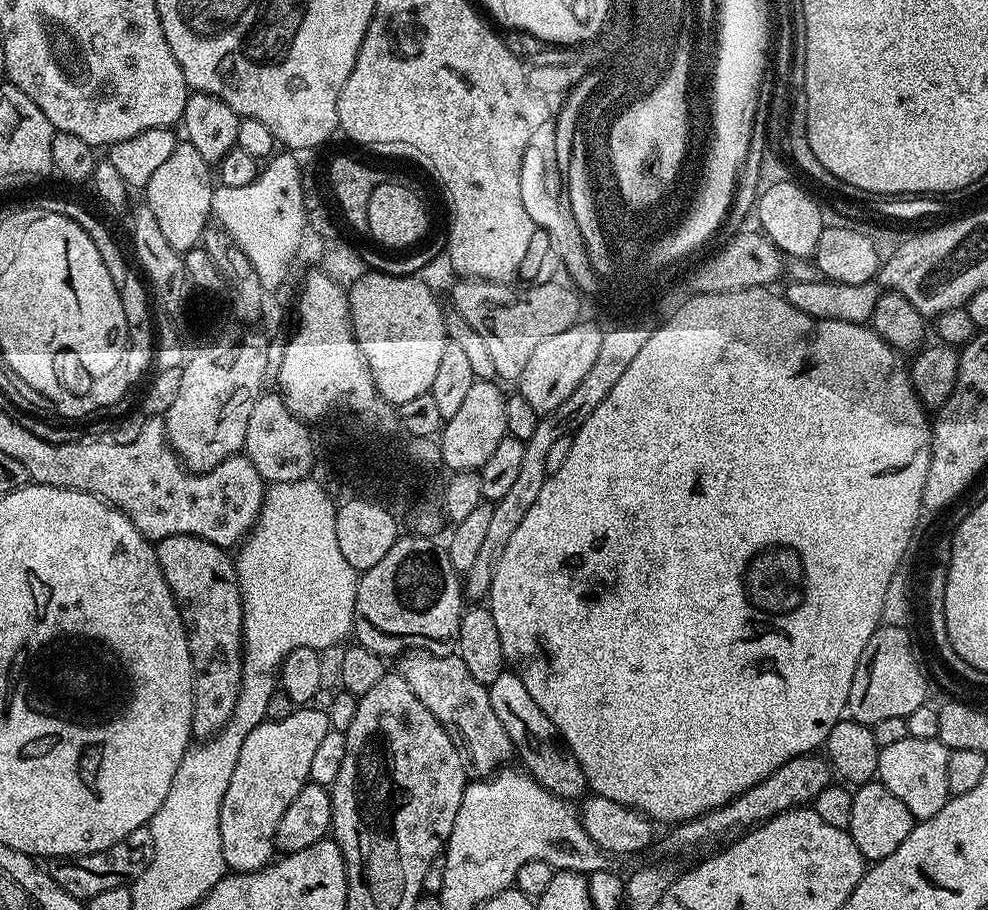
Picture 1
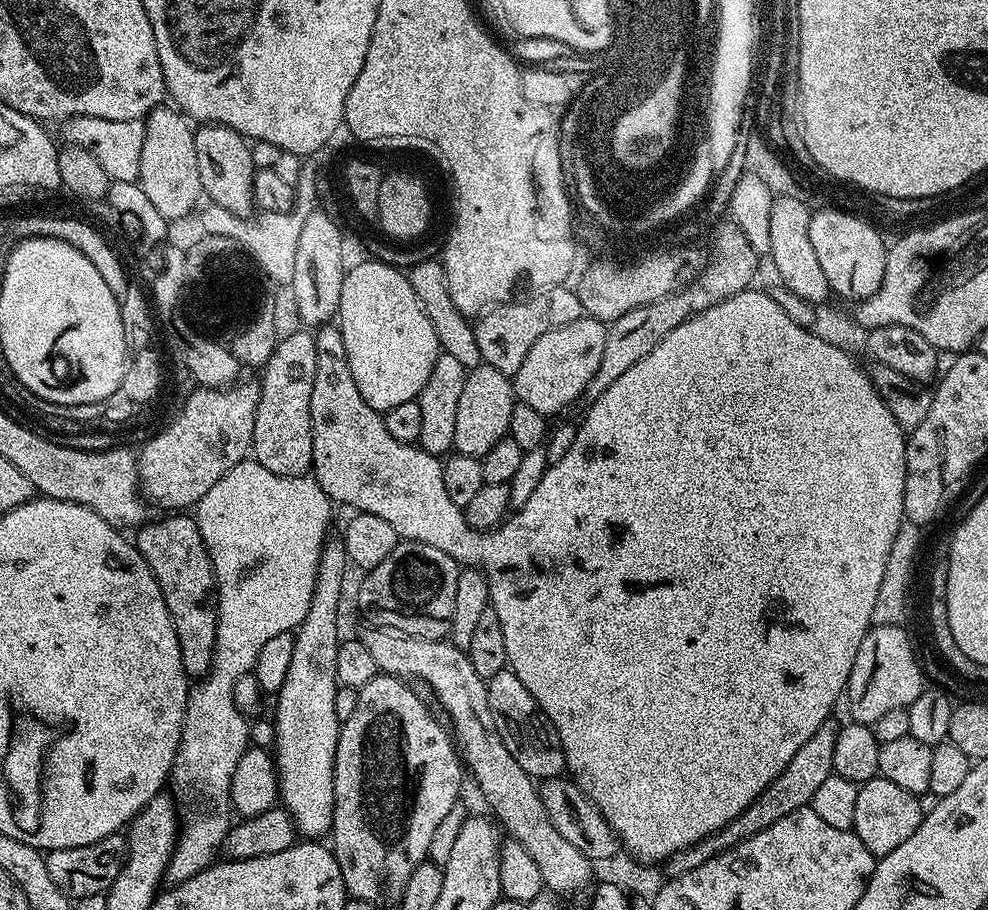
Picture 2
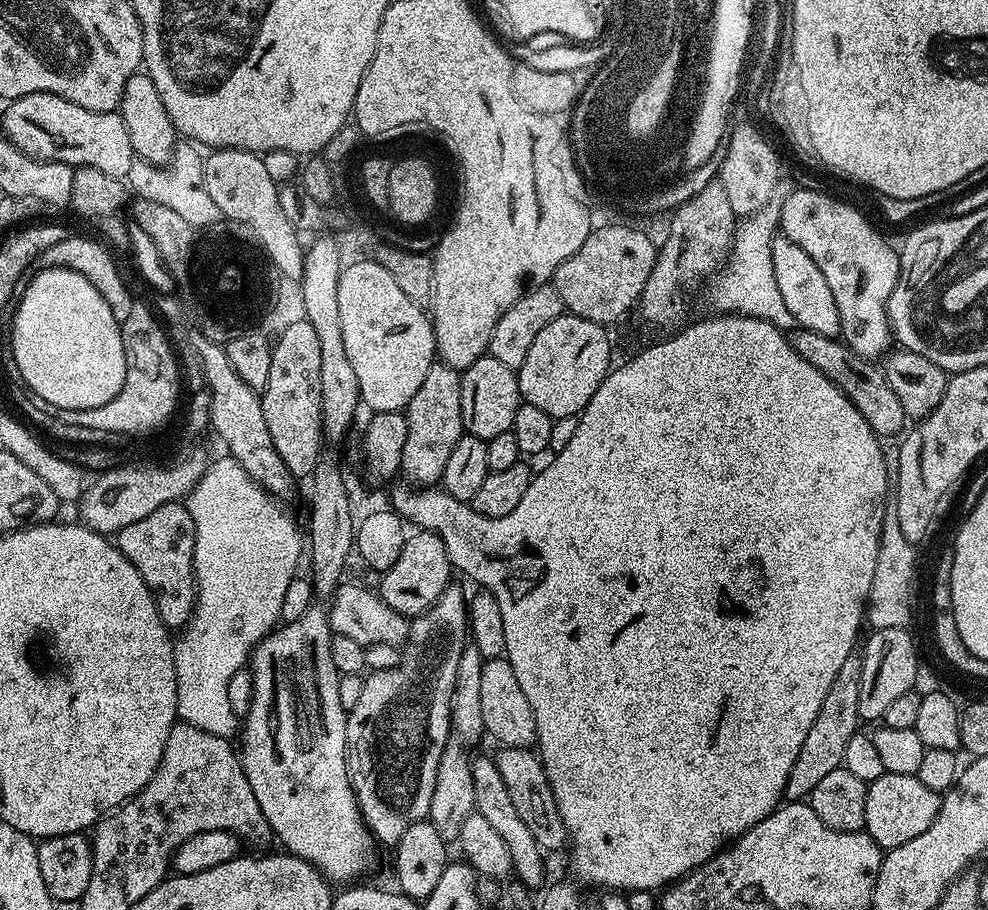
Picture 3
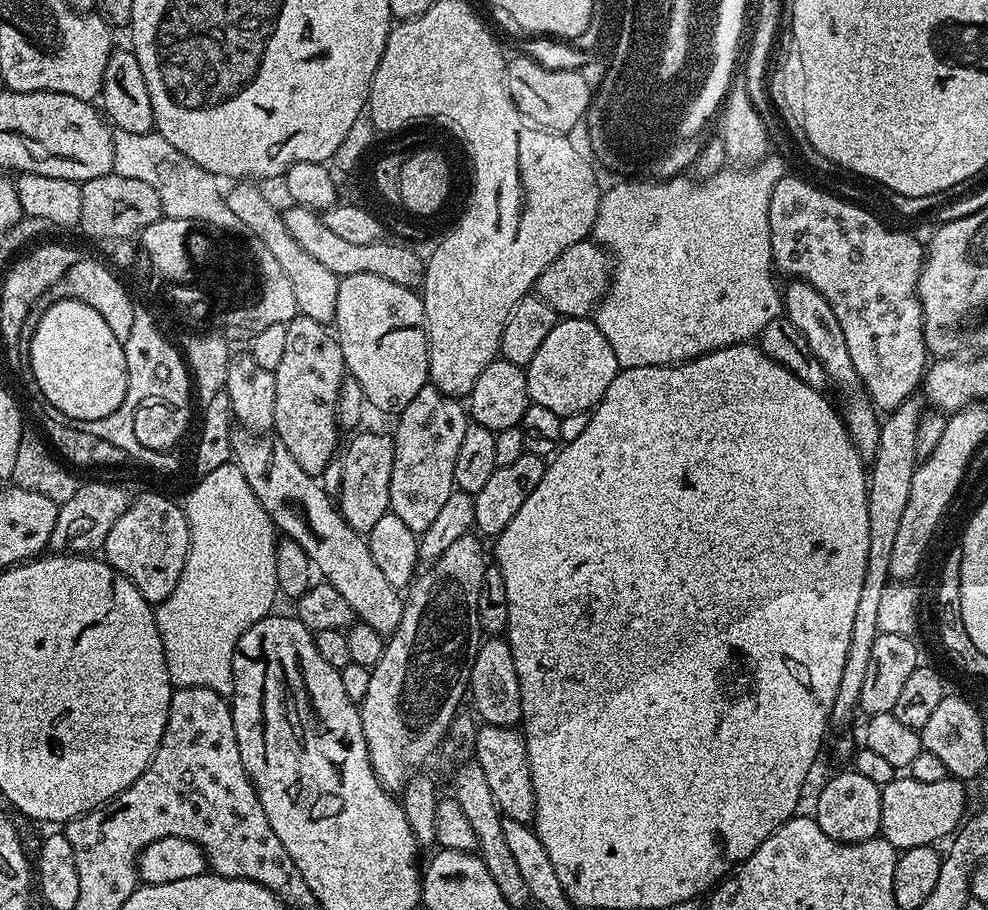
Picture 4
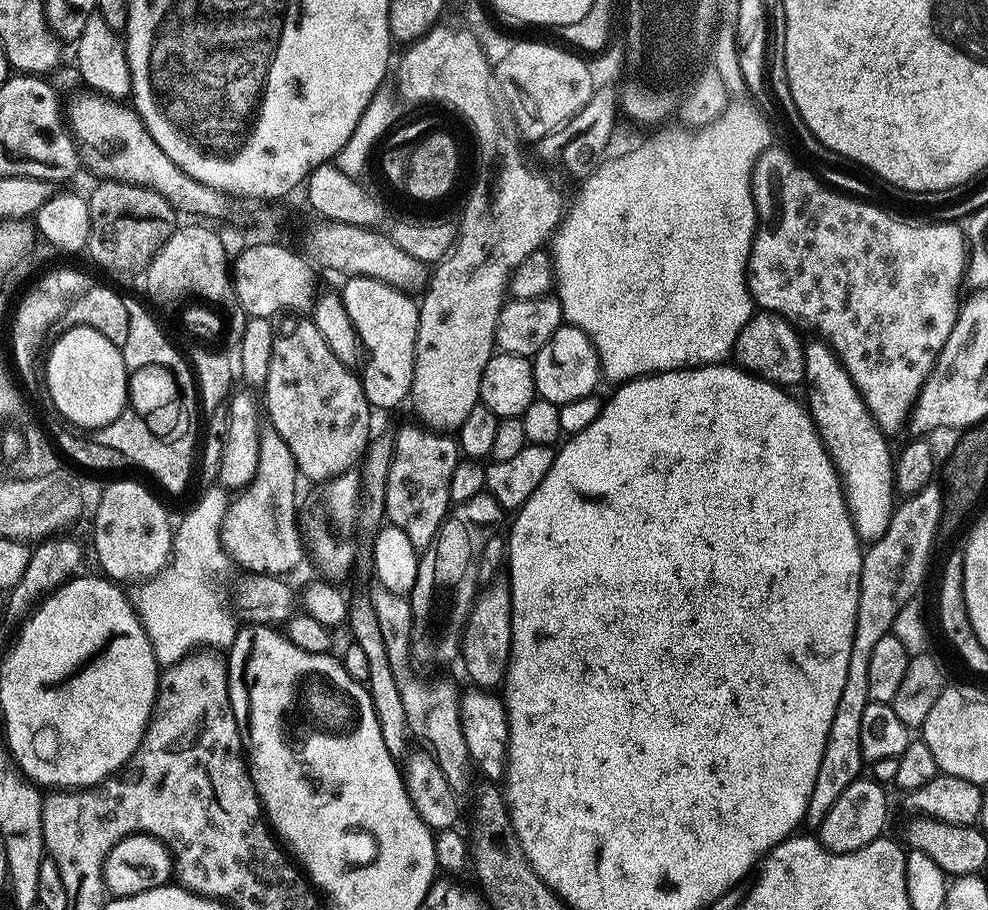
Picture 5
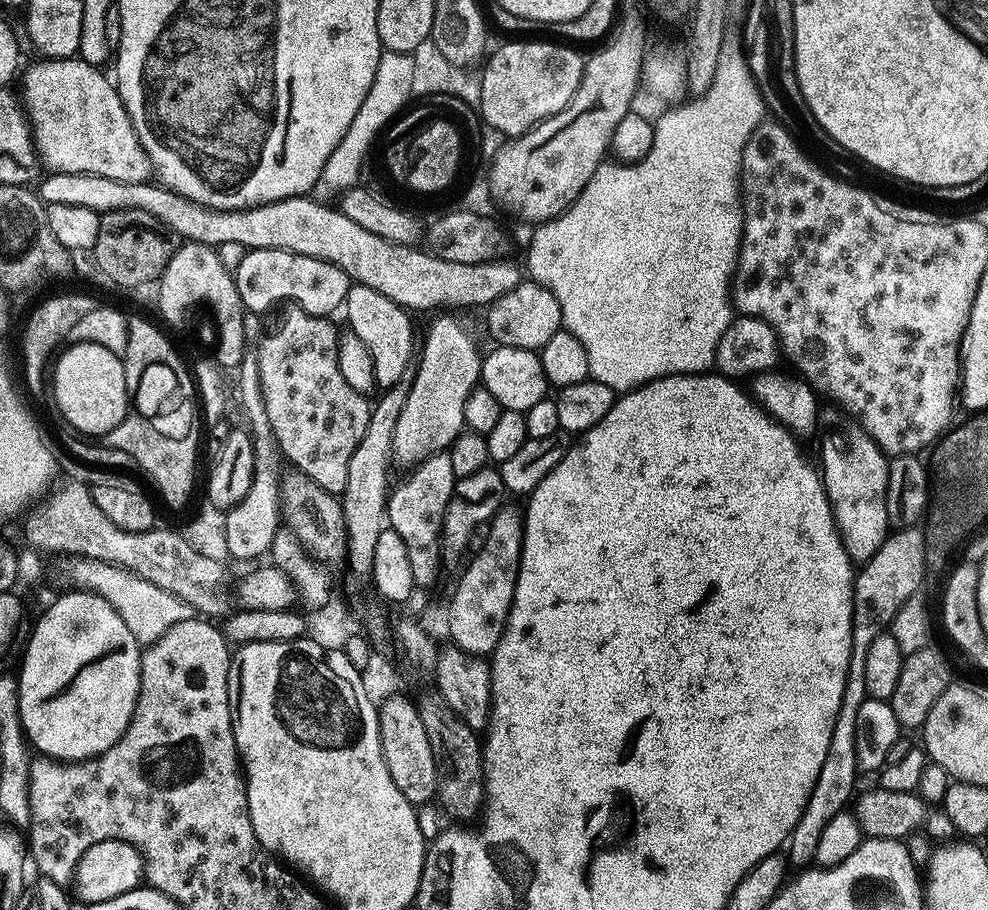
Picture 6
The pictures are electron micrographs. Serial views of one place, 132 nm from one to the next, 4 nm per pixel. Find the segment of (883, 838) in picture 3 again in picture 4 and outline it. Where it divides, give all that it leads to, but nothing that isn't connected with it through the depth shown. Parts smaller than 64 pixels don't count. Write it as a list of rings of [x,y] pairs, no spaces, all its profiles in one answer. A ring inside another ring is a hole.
[[[907,774],[897,775],[895,780],[880,789],[882,818],[879,835],[898,850],[927,848],[935,845],[935,840],[951,837],[965,819],[964,807],[968,796],[964,793],[965,781],[949,778],[942,782],[918,782]]]

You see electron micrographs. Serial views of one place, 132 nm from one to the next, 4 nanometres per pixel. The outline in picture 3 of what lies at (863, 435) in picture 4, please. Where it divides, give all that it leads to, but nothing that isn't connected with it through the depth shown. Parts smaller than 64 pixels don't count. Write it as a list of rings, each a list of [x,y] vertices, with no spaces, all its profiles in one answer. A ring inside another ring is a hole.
[[[777,234],[772,238],[772,261],[774,262],[774,282],[778,282],[778,290],[786,302],[790,314],[794,314],[797,325],[806,330],[814,330],[814,334],[840,336],[840,319],[838,306],[834,302],[834,294],[830,294],[830,286],[822,270],[814,263],[814,258],[802,250],[802,246],[794,246],[790,238]]]

